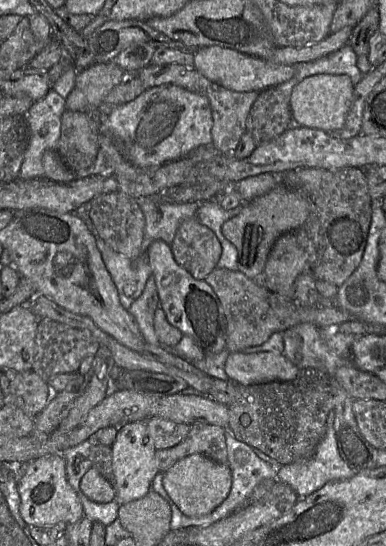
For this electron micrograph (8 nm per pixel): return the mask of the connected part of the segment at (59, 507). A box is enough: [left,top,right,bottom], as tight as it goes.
[18,454,84,526]

